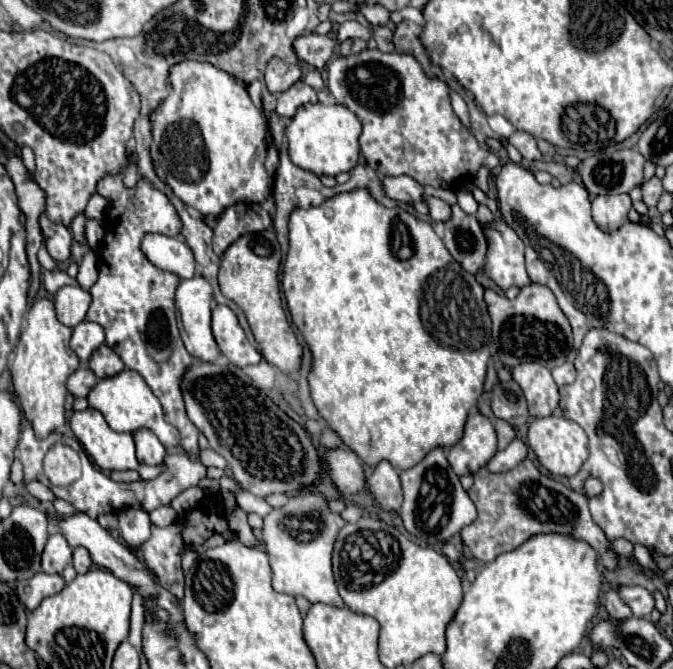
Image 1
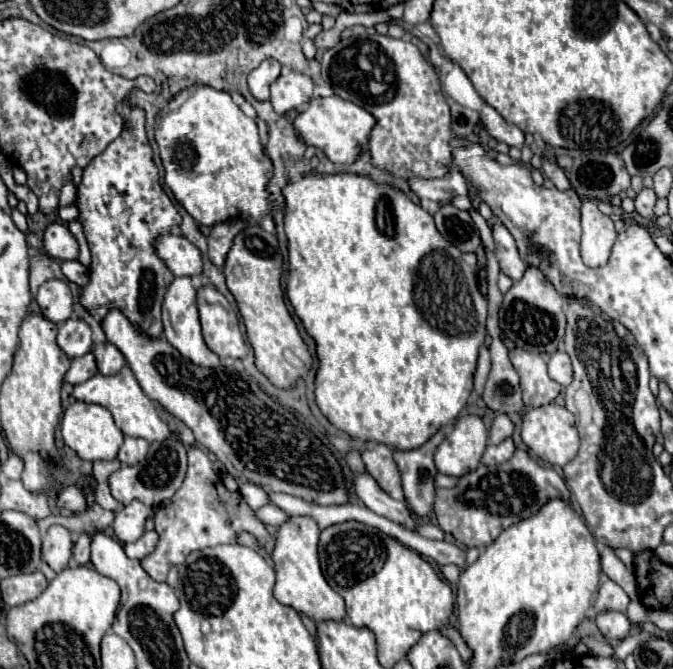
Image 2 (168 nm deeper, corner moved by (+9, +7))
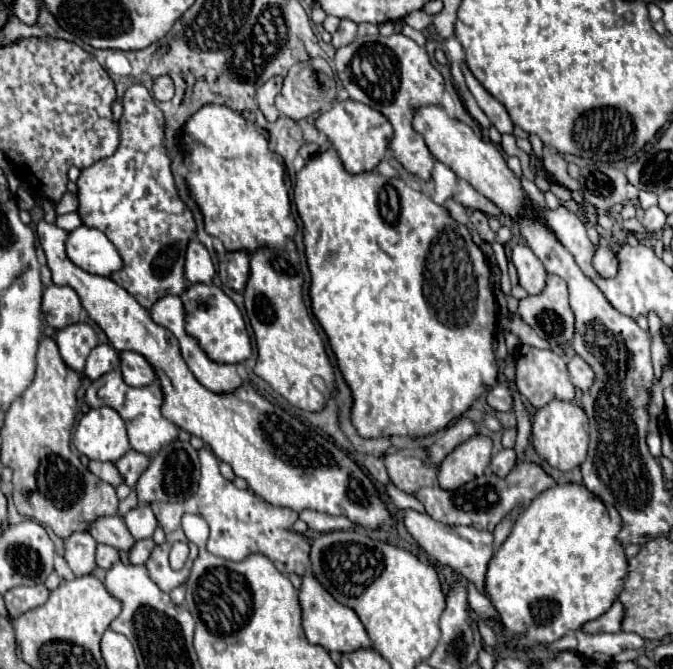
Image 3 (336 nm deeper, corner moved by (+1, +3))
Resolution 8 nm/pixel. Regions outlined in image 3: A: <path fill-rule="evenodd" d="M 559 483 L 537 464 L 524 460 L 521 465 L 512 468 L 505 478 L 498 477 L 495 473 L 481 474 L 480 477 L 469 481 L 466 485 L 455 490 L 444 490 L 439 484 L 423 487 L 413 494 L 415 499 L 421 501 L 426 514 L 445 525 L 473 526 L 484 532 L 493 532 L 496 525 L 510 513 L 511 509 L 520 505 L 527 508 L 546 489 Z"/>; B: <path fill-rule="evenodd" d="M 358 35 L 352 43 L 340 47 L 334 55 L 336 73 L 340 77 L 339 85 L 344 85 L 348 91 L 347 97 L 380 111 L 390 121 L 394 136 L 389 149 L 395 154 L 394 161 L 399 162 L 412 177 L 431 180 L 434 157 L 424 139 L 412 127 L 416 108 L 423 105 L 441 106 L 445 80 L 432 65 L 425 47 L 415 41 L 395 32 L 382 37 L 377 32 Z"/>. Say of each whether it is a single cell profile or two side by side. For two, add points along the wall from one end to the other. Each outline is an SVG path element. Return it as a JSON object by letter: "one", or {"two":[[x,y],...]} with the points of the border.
{"A":"one","B":"one"}

